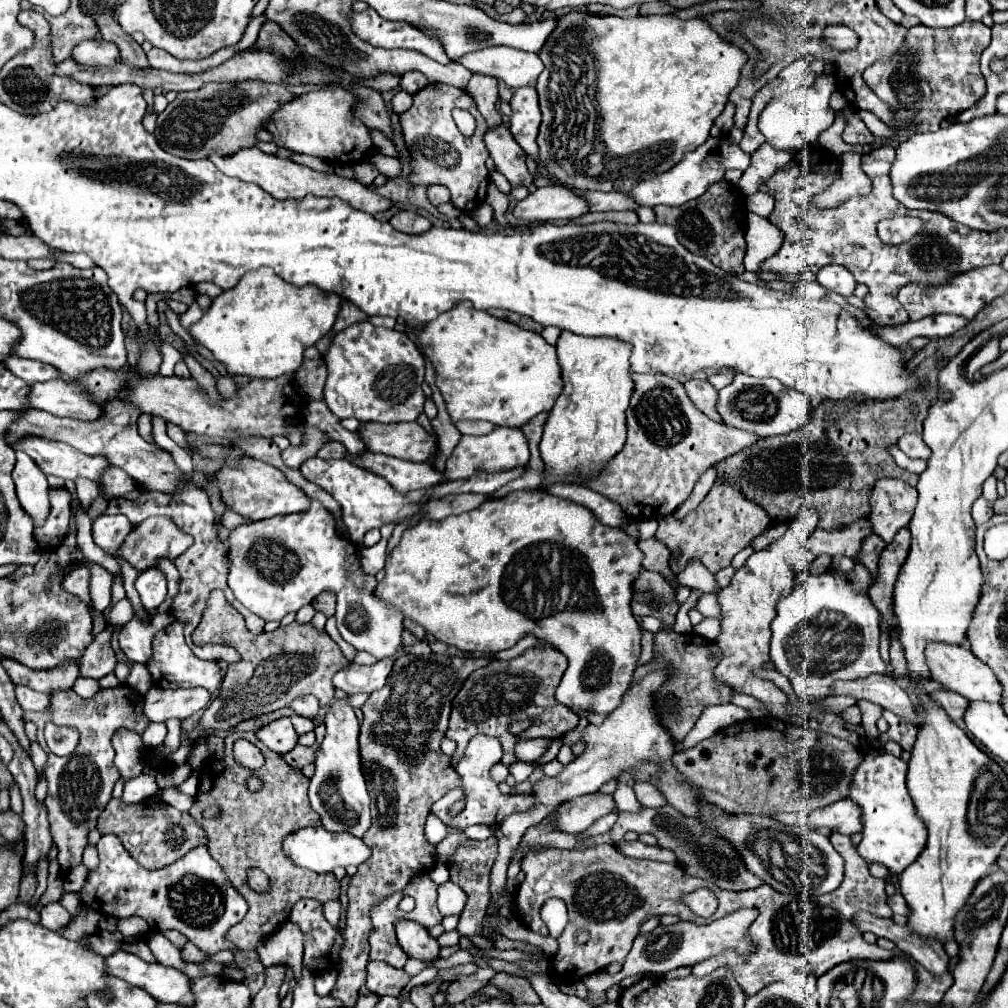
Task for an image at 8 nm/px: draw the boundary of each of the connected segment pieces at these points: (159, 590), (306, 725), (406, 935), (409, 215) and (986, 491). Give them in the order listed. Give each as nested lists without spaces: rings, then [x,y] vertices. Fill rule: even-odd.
[[[156,567],[146,569],[144,573],[140,573],[140,577],[136,579],[136,589],[140,593],[142,605],[148,611],[156,611],[160,603],[164,603],[168,589],[166,589],[166,577],[162,571],[158,571]]]
[[[292,715],[290,719],[292,719],[292,725],[294,725],[294,729],[296,729],[296,733],[298,733],[298,735],[304,735],[306,731],[312,731],[312,729],[314,729],[314,723],[312,723],[310,719],[306,719],[306,717]]]
[[[396,921],[396,937],[400,947],[406,951],[408,957],[416,959],[434,959],[438,957],[438,943],[422,925],[412,921]]]
[[[402,209],[398,211],[396,215],[392,215],[390,219],[390,225],[402,233],[410,233],[410,235],[416,235],[416,233],[424,233],[428,231],[432,225],[426,217],[418,215],[416,211],[408,211],[408,209]]]
[[[990,475],[988,481],[984,483],[984,487],[982,487],[982,497],[984,497],[986,501],[990,501],[990,503],[994,503],[994,501],[998,499],[998,493],[996,493],[996,477],[994,477],[994,475]]]

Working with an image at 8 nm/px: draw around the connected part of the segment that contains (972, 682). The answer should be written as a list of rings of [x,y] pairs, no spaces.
[[[932,643],[926,649],[926,661],[928,661],[928,669],[934,681],[938,681],[940,685],[944,685],[950,691],[960,693],[962,697],[966,697],[968,701],[994,701],[1000,703],[1000,695],[1002,695],[1002,687],[996,679],[996,675],[992,673],[992,669],[982,663],[978,657],[974,657],[974,653],[962,645],[944,645],[944,643]]]

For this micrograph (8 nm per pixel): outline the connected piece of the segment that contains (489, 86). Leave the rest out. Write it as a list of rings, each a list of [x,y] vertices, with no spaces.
[[[474,73],[468,81],[468,95],[474,97],[480,113],[484,115],[488,127],[494,127],[502,121],[502,115],[496,111],[498,101],[498,81],[496,77]]]

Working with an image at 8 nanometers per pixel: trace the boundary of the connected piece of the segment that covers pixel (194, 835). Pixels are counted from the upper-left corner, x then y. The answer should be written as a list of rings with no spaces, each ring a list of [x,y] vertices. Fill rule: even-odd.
[[[112,799],[104,813],[98,817],[96,829],[104,833],[112,833],[120,837],[126,851],[144,867],[144,869],[160,869],[176,859],[180,859],[184,853],[188,853],[196,845],[206,845],[206,833],[202,827],[196,825],[196,821],[182,813],[168,803],[160,803],[154,799],[144,799],[136,805],[124,805],[120,799]]]

